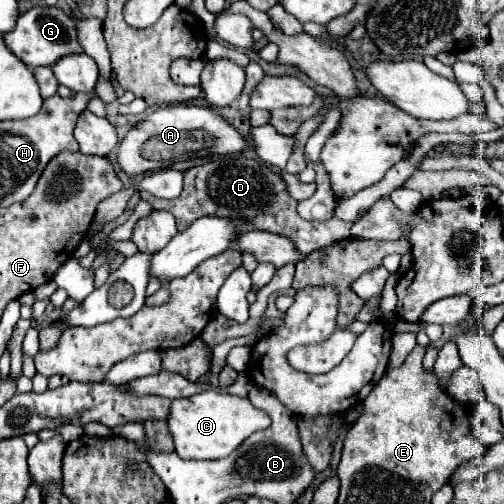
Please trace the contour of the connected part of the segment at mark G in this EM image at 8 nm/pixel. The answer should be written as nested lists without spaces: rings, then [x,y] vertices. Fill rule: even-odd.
[[[32,7],[26,13],[22,13],[12,33],[4,33],[4,43],[28,67],[52,65],[56,59],[64,55],[82,51],[82,47],[76,41],[76,29],[74,29],[72,19],[58,7]]]

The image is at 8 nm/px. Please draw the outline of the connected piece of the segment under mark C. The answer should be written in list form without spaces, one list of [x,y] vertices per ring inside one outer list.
[[[204,391],[188,399],[174,399],[166,421],[174,441],[174,449],[182,459],[228,457],[248,435],[270,425],[270,417],[264,411],[256,409],[248,399],[216,391]]]

